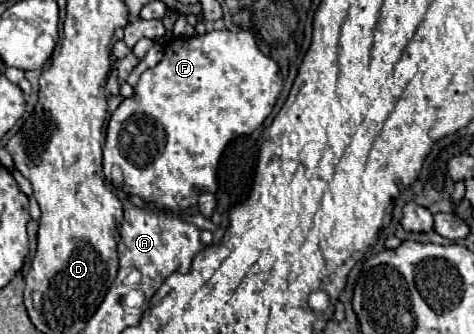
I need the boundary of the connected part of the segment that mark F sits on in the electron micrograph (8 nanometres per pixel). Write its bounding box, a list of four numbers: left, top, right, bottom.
[103,29,283,211]

